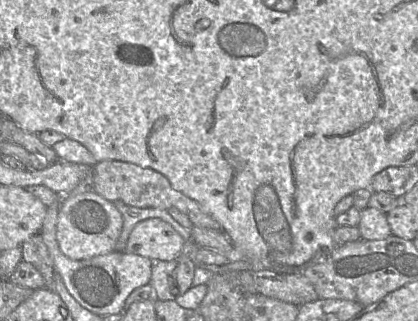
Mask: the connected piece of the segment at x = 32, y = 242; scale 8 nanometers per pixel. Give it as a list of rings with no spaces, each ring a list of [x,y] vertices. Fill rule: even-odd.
[[[41,232],[32,235],[21,245],[22,260],[32,264],[43,276],[45,288],[52,288],[54,284],[53,261],[44,243]]]

